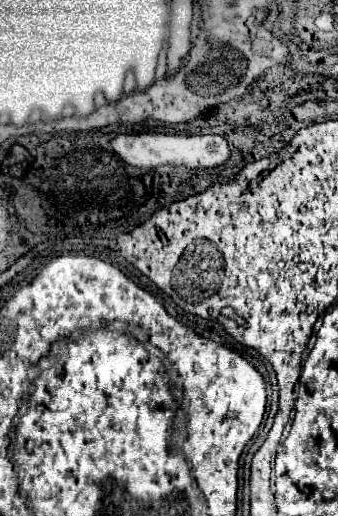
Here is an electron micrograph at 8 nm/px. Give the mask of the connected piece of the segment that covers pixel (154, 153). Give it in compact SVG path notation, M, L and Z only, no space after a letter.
M134 133L118 135L112 139L112 151L134 167L158 167L158 165L186 165L190 169L212 169L224 163L230 155L228 143L222 135L164 135L164 133Z

